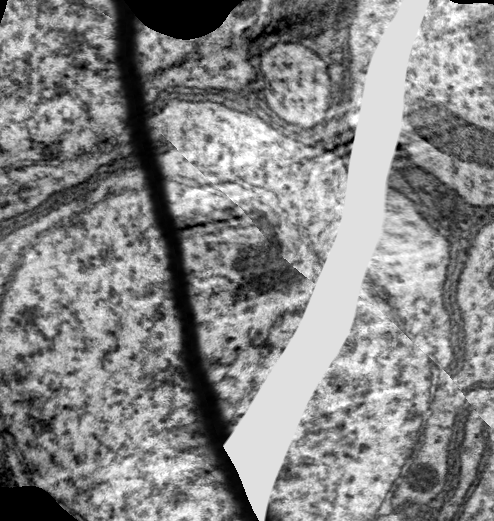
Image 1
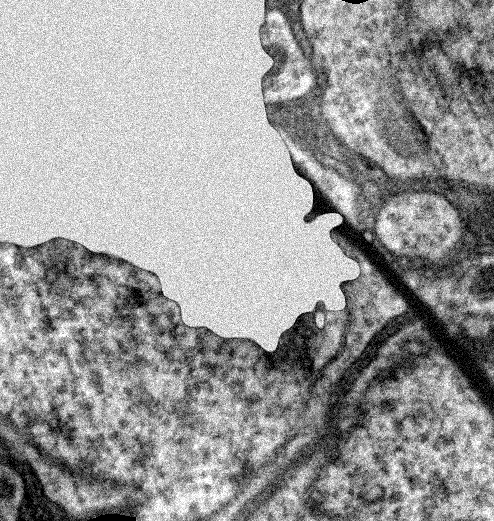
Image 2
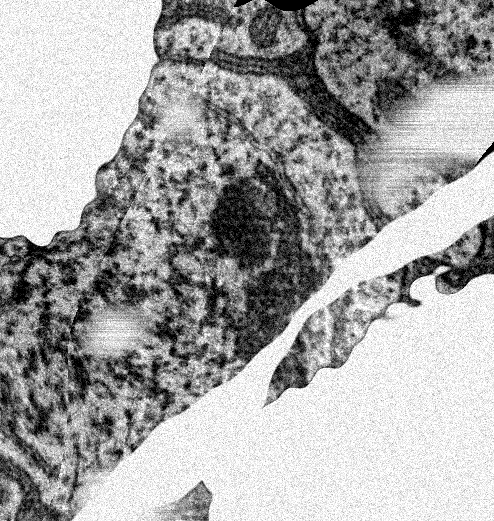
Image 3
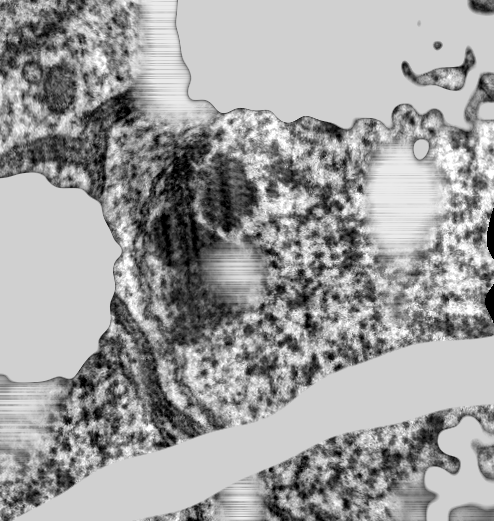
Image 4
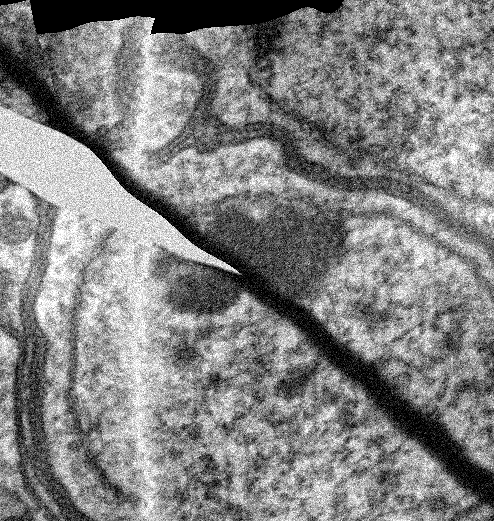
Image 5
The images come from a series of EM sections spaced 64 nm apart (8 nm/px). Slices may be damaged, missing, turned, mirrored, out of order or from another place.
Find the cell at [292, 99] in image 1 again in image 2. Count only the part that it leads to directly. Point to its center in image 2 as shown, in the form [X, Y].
[419, 224]

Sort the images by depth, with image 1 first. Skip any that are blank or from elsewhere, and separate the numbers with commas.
1, 2, 3, 4, 5

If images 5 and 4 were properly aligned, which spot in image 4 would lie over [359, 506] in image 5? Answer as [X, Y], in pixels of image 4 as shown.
[475, 309]

